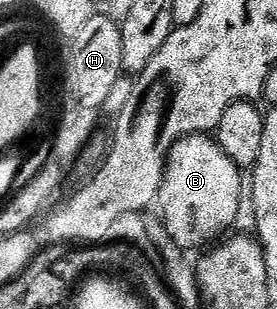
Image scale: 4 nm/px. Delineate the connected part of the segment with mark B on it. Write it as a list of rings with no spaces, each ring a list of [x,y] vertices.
[[[209,134],[189,135],[176,141],[166,157],[166,172],[162,175],[157,202],[162,203],[160,219],[167,233],[181,248],[205,248],[237,221],[242,207],[242,175]]]

